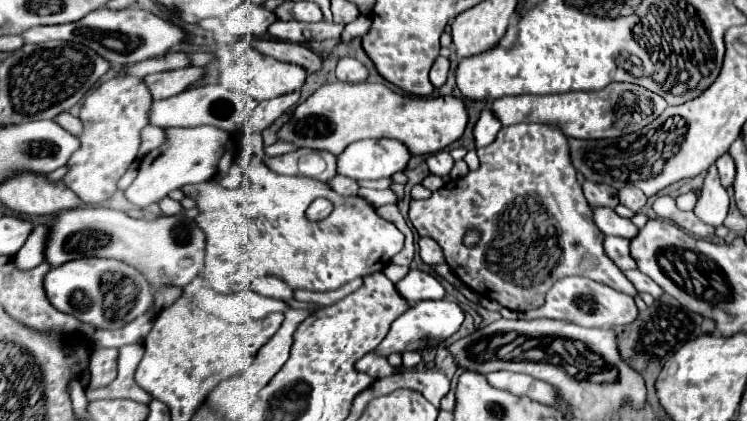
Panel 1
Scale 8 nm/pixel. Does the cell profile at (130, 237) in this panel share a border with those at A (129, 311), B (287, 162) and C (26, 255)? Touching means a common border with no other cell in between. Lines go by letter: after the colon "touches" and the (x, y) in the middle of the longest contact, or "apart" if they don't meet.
A: touches (115, 259)
B: apart
C: touches (45, 242)

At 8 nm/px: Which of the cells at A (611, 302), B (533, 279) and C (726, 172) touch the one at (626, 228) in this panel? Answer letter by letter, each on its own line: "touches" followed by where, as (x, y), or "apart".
A: apart
B: touches (594, 222)
C: apart

